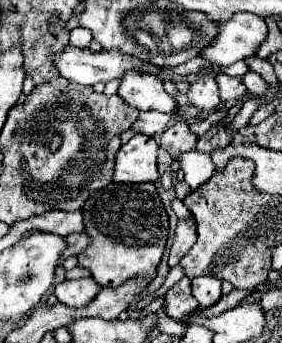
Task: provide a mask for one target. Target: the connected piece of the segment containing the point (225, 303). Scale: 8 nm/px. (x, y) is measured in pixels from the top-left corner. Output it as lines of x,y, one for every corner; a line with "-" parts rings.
233,290
233,292
229,292
227,296
221,296
221,300
219,300
217,304
213,304
213,306
207,308
207,310
203,310
203,314
205,314
205,316
219,316
219,314
223,314
223,312
235,308
235,306
237,306
245,296
249,296
249,294
253,294
253,290

